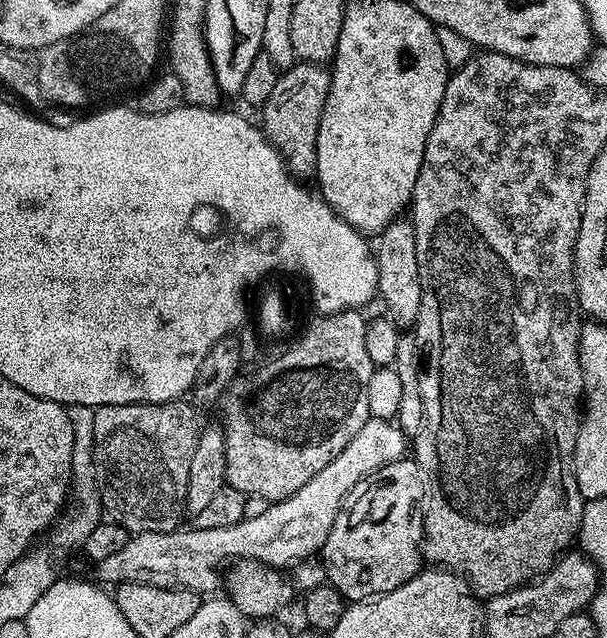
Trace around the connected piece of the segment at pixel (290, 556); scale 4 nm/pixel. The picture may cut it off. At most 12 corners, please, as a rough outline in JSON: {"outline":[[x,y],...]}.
{"outline":[[369,418],[298,493],[226,529],[133,534],[97,580],[212,593],[220,566],[323,548],[370,473],[405,458]]}

